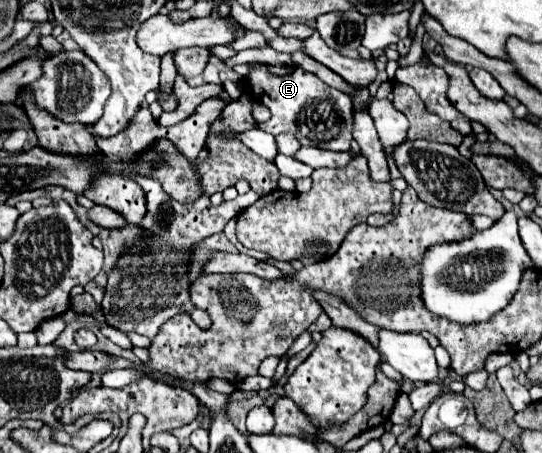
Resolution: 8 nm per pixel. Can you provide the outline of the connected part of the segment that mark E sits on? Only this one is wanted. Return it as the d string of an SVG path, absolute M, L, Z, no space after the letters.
M253 63L249 75L245 77L245 87L253 99L269 107L273 121L265 121L259 129L279 135L291 133L299 139L303 147L319 147L331 151L351 151L351 127L353 127L353 103L351 99L323 83L313 73L301 67L279 67L267 63Z

